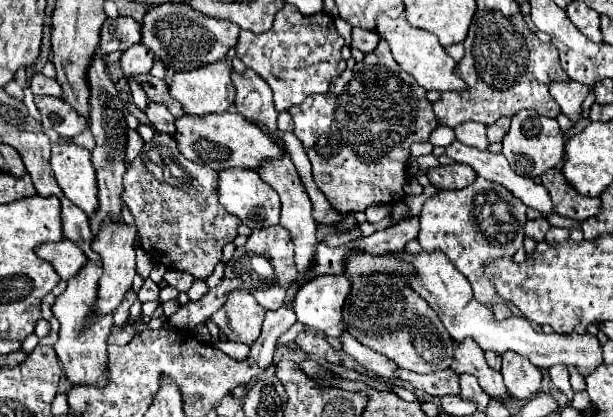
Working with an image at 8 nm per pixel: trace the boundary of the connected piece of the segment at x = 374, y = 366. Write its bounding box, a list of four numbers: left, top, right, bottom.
[340,332,402,384]

